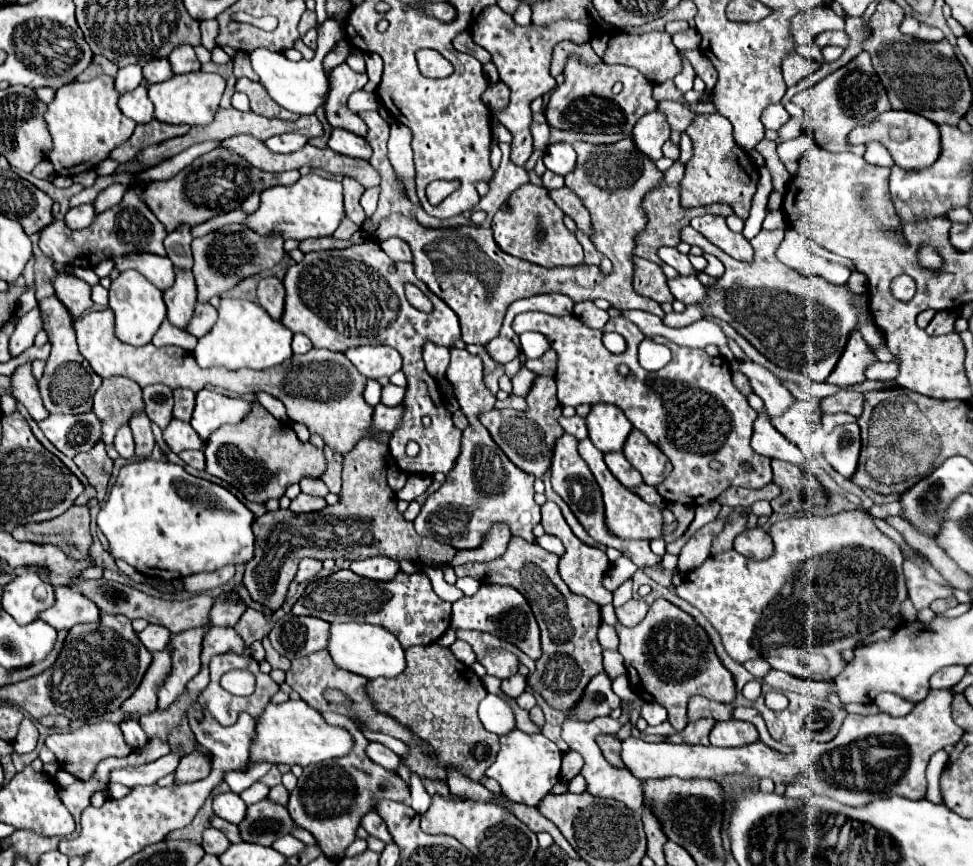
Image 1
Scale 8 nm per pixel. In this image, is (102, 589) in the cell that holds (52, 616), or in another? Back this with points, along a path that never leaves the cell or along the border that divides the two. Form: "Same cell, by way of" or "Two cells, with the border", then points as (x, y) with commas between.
Two cells, with the border (71, 587), (72, 590), (76, 590), (76, 592), (80, 592), (81, 595), (92, 600), (101, 610), (101, 613)

